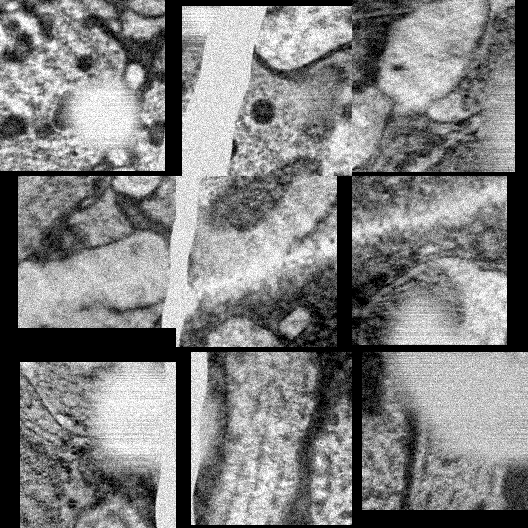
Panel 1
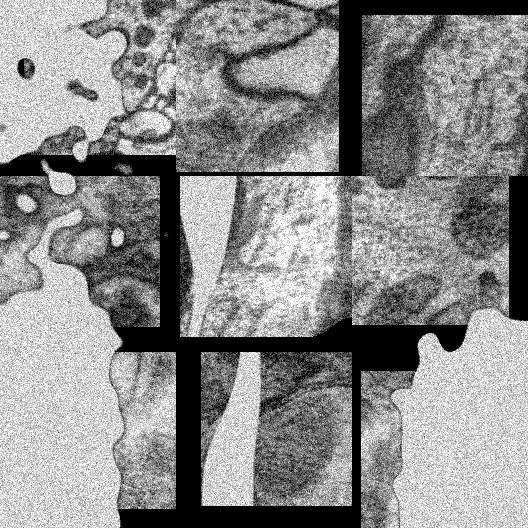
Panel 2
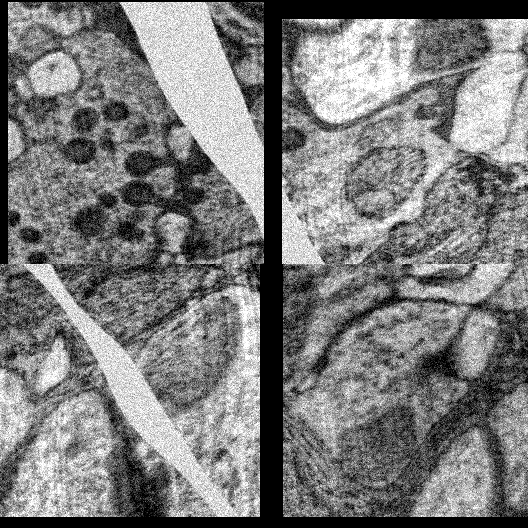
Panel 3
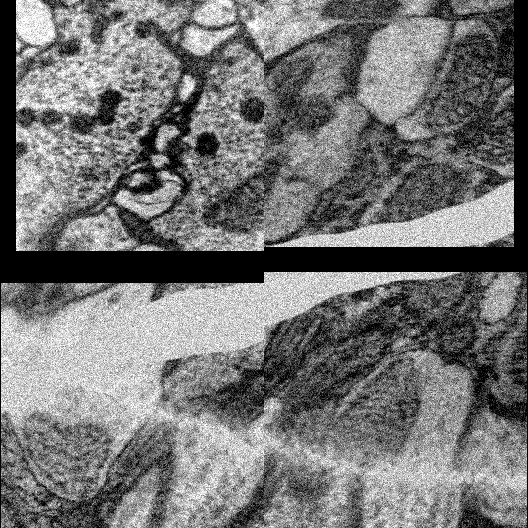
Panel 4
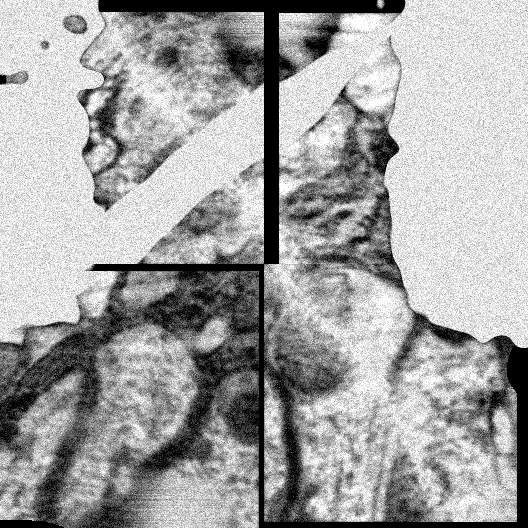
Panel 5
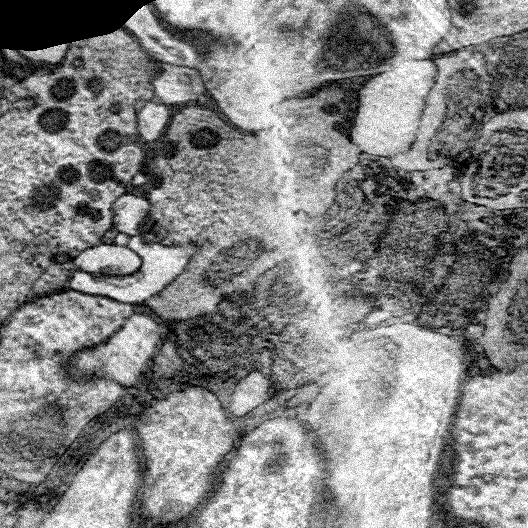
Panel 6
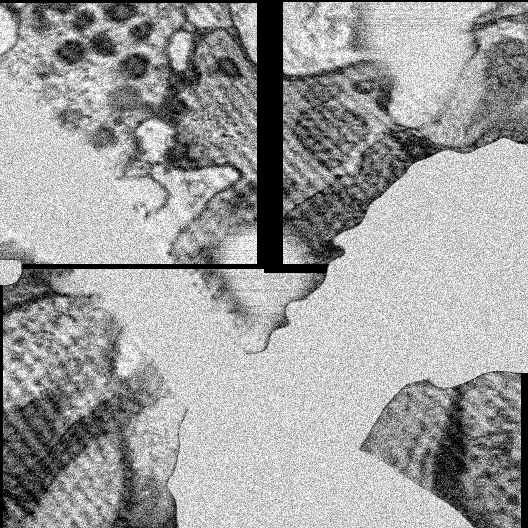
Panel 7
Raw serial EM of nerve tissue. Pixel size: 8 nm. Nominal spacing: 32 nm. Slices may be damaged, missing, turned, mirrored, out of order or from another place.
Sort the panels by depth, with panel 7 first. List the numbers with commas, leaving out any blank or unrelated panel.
7, 3, 6, 2, 5, 4, 1

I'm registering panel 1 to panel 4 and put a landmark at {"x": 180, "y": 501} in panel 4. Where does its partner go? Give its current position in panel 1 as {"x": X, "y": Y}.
{"x": 246, "y": 417}

